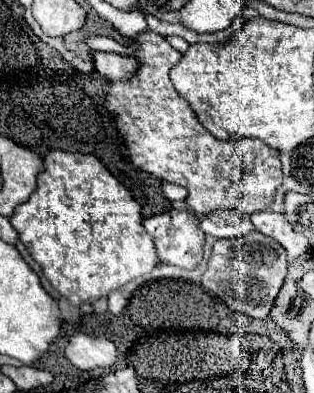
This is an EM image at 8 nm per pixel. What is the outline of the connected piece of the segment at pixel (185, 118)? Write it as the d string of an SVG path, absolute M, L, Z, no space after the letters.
M149 30L127 40L127 44L131 44L131 42L137 44L137 50L131 54L139 62L137 72L129 80L109 82L109 86L103 94L105 108L109 112L113 112L115 126L123 136L123 144L125 144L129 162L143 172L149 172L161 180L187 188L189 194L187 194L185 202L197 214L209 214L211 210L217 210L217 208L239 208L250 218L254 212L265 210L267 206L271 206L271 200L275 198L275 192L281 186L279 152L257 138L217 140L213 134L209 134L209 130L205 130L205 126L201 126L201 122L193 114L193 108L189 106L189 102L185 102L175 92L175 88L169 80L169 70L181 60L181 52L177 52L163 36L149 32Z

